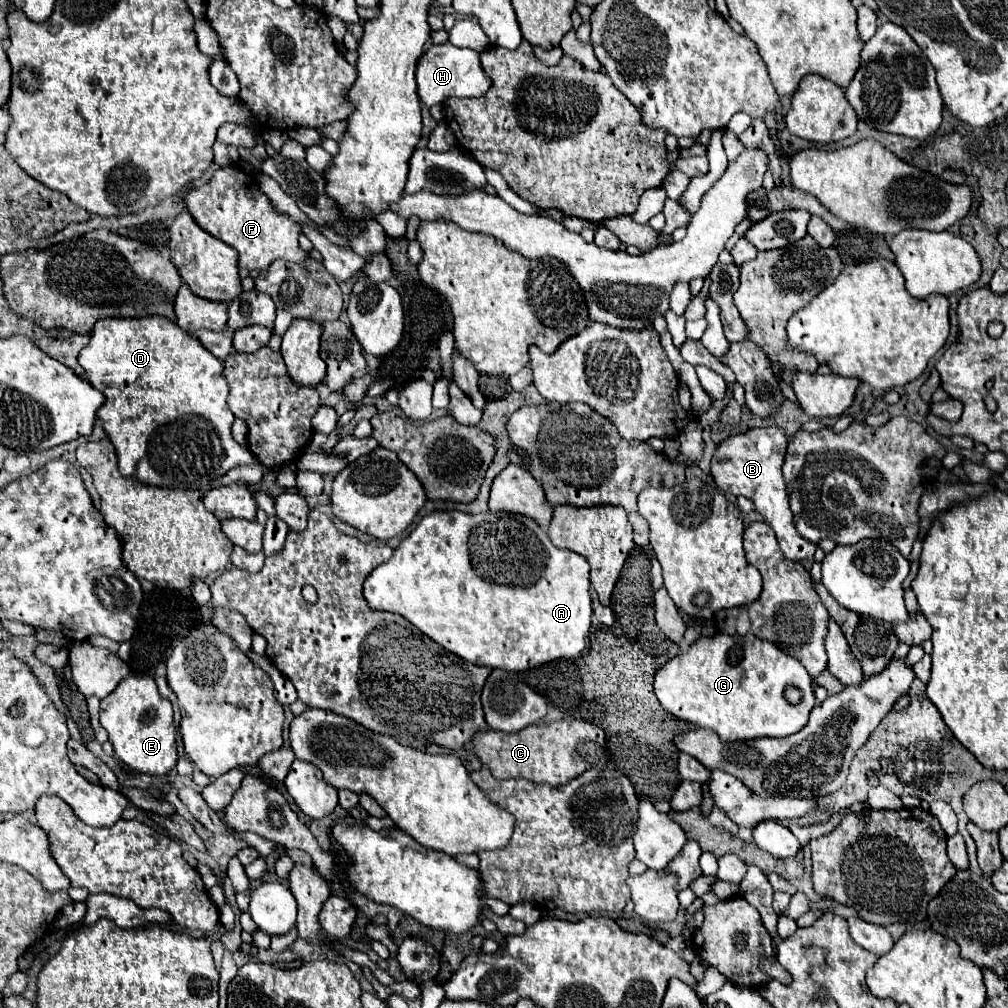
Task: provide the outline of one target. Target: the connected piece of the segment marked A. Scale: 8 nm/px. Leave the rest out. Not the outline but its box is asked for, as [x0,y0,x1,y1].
[363,511,591,671]

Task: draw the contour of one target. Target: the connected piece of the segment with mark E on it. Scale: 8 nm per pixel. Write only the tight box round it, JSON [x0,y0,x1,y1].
[101,675,177,775]

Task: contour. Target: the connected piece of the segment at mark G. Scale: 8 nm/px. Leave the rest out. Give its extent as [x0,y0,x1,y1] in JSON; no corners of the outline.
[655,633,815,741]

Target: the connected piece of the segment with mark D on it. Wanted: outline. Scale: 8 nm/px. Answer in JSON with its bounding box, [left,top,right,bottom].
[79,315,259,491]

